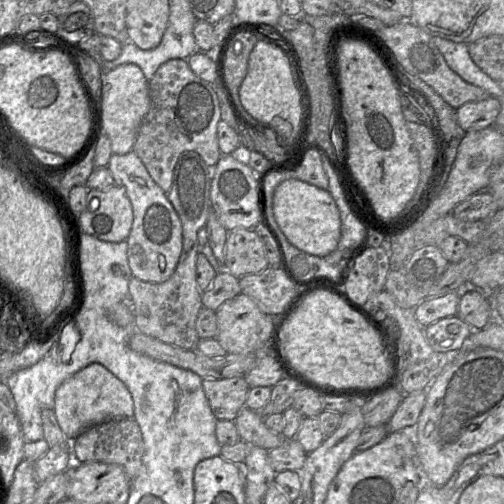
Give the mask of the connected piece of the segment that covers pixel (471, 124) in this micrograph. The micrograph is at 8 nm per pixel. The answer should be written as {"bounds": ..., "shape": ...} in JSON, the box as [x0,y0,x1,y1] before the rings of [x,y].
{"bounds":[457,96,501,131],"shape":[[[490,96],[482,101],[472,101],[457,109],[457,120],[463,130],[473,131],[496,124],[501,111],[501,99]]]}

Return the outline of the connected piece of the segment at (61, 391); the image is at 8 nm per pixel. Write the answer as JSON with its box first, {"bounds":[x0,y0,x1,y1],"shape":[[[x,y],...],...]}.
{"bounds":[54,363,134,441],"shape":[[[92,363],[67,378],[56,390],[54,413],[67,440],[73,441],[85,429],[112,419],[133,418],[134,403],[124,383],[99,363]]]}

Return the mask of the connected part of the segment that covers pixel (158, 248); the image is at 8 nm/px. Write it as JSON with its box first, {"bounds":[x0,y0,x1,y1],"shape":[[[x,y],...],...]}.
{"bounds":[107,150,182,283],"shape":[[[132,150],[127,154],[113,154],[107,168],[115,185],[123,187],[133,208],[133,224],[127,238],[128,264],[132,276],[145,282],[162,283],[174,273],[182,245],[182,224],[173,205],[161,187],[151,178],[145,165]]]}

